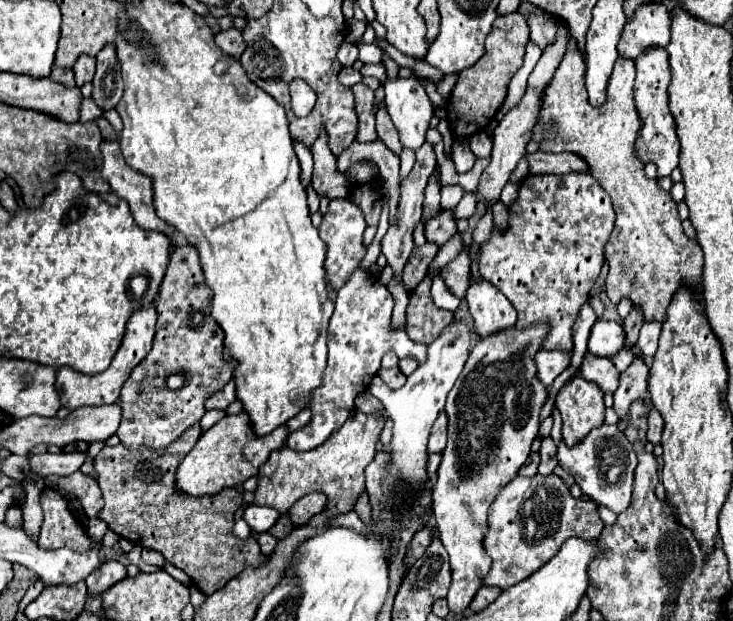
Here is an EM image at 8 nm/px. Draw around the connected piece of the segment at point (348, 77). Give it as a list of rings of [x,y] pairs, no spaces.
[[[343,67],[338,74],[338,81],[344,86],[351,87],[362,81],[362,75],[352,67]]]

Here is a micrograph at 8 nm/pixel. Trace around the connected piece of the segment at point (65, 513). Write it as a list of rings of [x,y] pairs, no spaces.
[[[44,487],[40,493],[40,507],[44,511],[44,521],[40,527],[38,545],[42,549],[60,549],[68,547],[74,551],[100,551],[102,541],[92,539],[86,529],[72,515],[68,501],[54,489]]]

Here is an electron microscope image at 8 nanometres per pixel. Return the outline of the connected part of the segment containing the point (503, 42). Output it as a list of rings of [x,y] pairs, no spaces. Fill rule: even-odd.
[[[518,11],[508,15],[498,15],[486,39],[486,53],[482,61],[478,61],[478,65],[472,65],[470,69],[458,75],[458,83],[452,89],[450,99],[446,103],[450,115],[450,127],[456,135],[468,137],[472,133],[482,131],[492,121],[492,117],[506,99],[510,79],[522,67],[526,43],[528,43],[528,25],[524,15]]]

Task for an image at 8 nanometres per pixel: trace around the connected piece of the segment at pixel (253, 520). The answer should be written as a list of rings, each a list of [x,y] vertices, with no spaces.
[[[248,505],[244,513],[246,513],[246,517],[244,517],[246,523],[256,533],[268,531],[274,525],[274,521],[278,521],[278,517],[280,517],[278,511],[268,509],[268,507],[256,507],[256,505]]]

